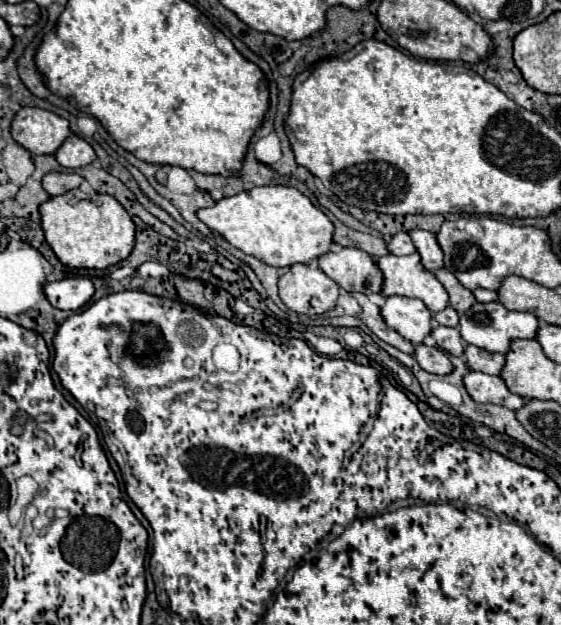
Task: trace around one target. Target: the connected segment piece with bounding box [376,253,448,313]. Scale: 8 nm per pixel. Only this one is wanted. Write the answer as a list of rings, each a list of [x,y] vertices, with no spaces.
[[[418,253],[412,255],[386,255],[376,261],[384,275],[382,295],[402,295],[420,299],[432,313],[448,307],[448,293],[434,273],[426,271],[420,263]]]

